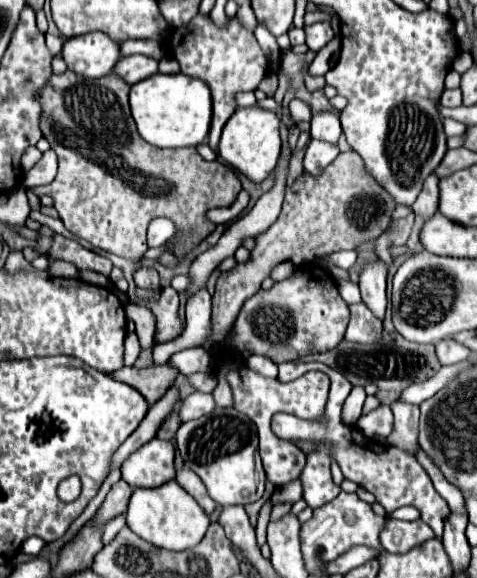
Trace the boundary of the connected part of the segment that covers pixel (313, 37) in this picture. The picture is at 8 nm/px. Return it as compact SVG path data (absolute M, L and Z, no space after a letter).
M314 23L310 27L304 27L306 31L306 45L310 47L310 51L318 53L320 49L326 47L326 43L334 37L332 29L328 23Z

